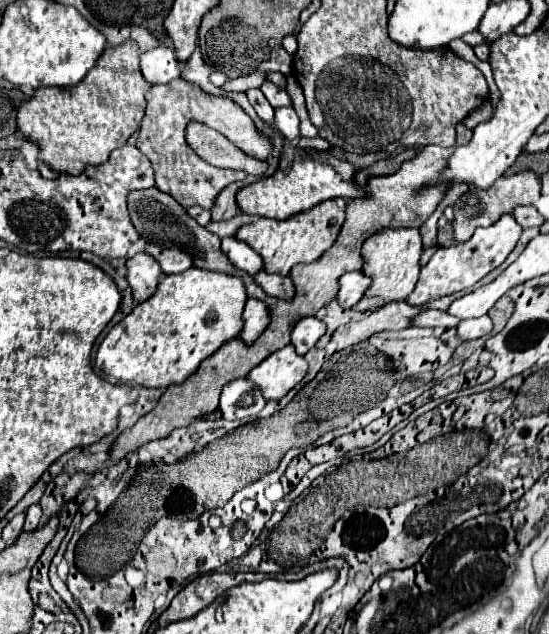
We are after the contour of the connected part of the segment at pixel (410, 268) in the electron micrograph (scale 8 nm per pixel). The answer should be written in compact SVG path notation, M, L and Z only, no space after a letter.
M386 229L378 231L378 235L370 235L362 245L362 253L366 255L366 267L362 267L364 275L372 279L372 285L366 289L366 295L378 295L386 303L406 299L408 293L414 291L420 275L420 253L422 253L422 233L420 229Z

